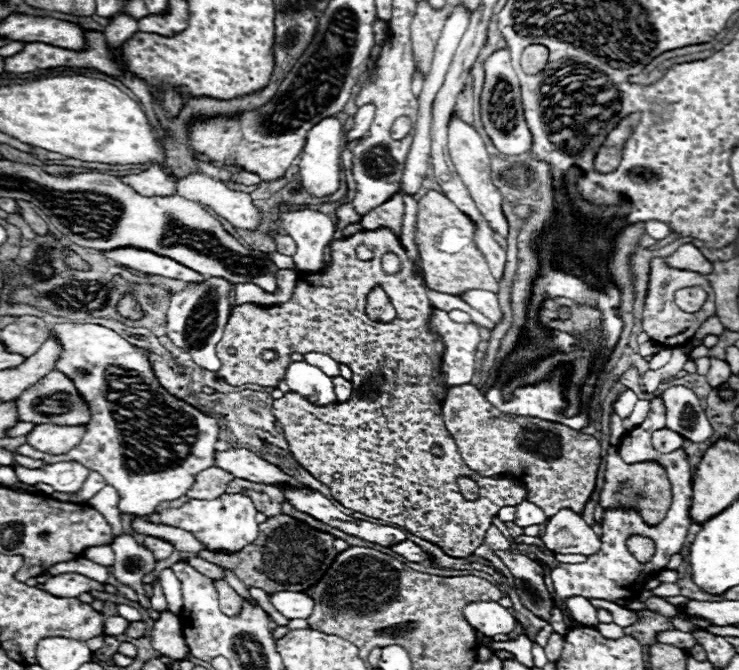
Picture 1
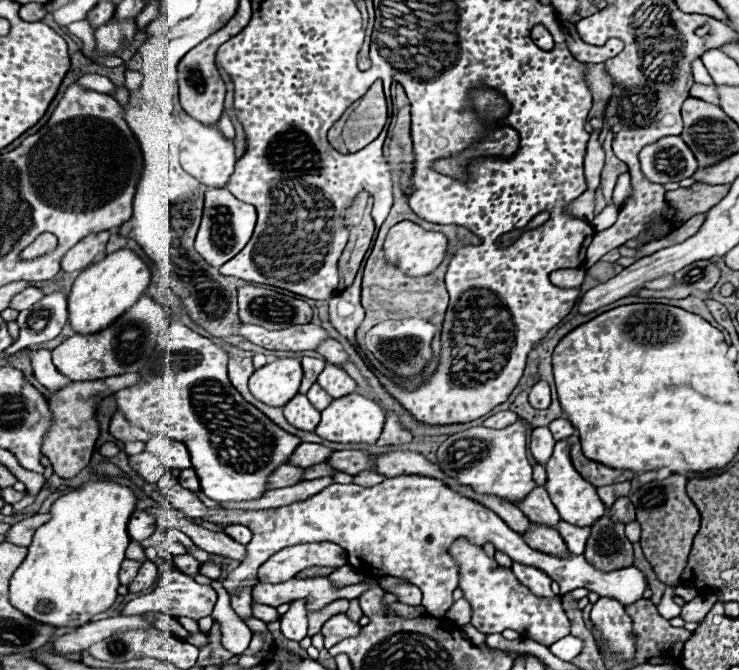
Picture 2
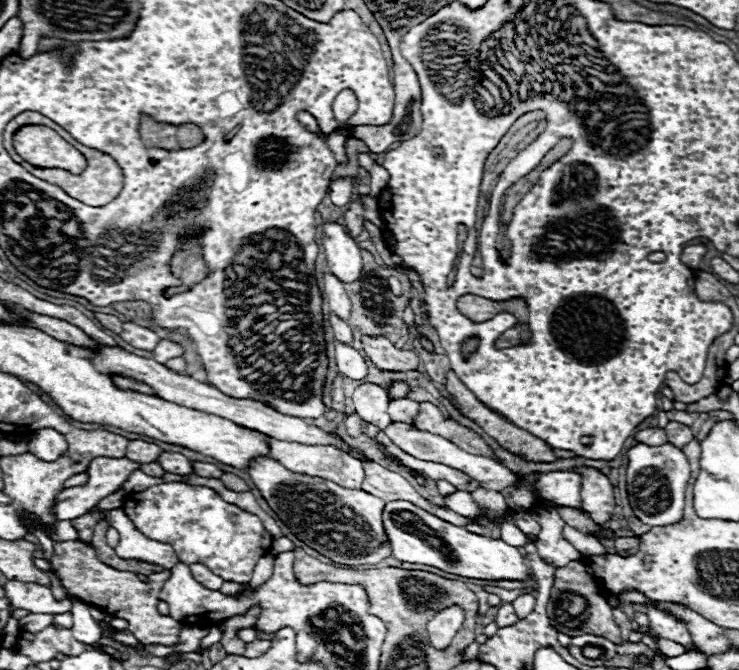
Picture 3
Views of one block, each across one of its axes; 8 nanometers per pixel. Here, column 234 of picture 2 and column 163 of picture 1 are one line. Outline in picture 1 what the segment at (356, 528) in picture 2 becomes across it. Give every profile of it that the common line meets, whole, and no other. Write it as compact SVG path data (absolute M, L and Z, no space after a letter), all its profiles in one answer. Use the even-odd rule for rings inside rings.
M222 494L216 500L188 500L180 508L166 508L160 512L162 524L176 526L192 532L208 550L242 550L258 538L256 508L252 500L244 494ZM164 568L160 572L160 584L162 584L164 596L166 596L168 608L174 614L180 614L180 610L182 610L182 590L180 590L180 584L178 584L172 568Z

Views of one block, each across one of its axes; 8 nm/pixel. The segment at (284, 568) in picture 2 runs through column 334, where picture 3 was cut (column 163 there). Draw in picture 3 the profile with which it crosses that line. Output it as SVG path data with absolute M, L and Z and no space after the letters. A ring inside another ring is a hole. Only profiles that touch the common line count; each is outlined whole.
M114 508L114 510L104 512L104 518L120 534L120 542L116 546L118 556L134 558L134 560L146 560L146 562L158 564L162 568L172 568L180 562L170 544L162 544L162 542L156 542L156 540L142 536L132 526L132 522L128 520L128 516L124 514L122 508Z

